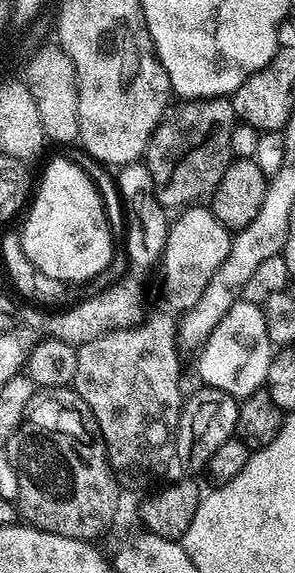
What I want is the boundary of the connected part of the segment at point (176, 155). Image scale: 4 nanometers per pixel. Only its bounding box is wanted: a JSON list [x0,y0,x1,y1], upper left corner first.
[145,97,237,208]

